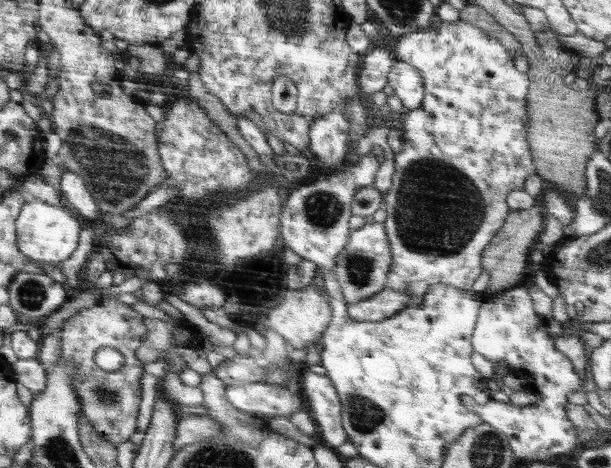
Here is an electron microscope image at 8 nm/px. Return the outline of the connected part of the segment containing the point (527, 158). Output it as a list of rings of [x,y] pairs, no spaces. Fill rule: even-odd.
[[[442,21],[438,27],[431,25],[424,32],[406,34],[406,36],[400,36],[392,44],[388,44],[387,41],[385,41],[385,44],[388,45],[388,48],[394,50],[396,60],[411,64],[413,68],[419,70],[426,86],[426,95],[420,108],[411,112],[405,111],[405,118],[401,123],[404,132],[402,149],[395,154],[392,185],[390,185],[386,198],[384,198],[388,217],[383,225],[386,226],[388,239],[391,240],[391,254],[394,256],[394,262],[391,264],[390,274],[388,275],[387,287],[394,291],[404,291],[404,293],[416,296],[423,296],[436,284],[448,284],[454,286],[454,288],[470,290],[470,286],[474,284],[474,280],[480,276],[480,270],[482,270],[482,266],[480,266],[482,250],[492,242],[494,234],[498,232],[498,228],[504,226],[504,222],[509,216],[510,208],[506,203],[508,194],[516,189],[524,188],[526,178],[532,176],[532,174],[537,174],[534,156],[531,154],[531,145],[528,144],[526,128],[526,120],[528,120],[526,92],[530,92],[530,77],[526,74],[520,74],[514,68],[510,52],[500,44],[499,40],[488,35],[487,32],[476,27],[476,25],[468,23],[468,21]]]

